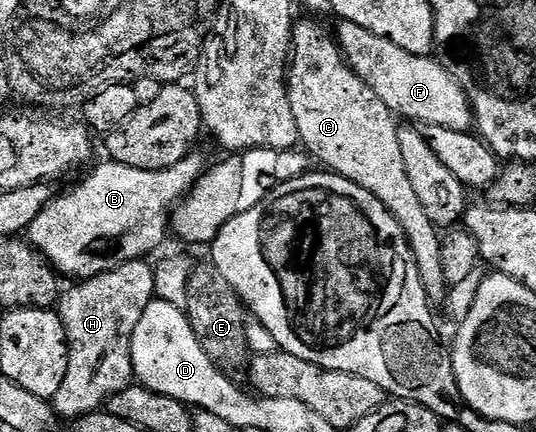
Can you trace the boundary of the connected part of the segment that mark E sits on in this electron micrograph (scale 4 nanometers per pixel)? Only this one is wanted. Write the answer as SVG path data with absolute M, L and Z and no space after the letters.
M213 264L195 265L190 272L190 283L186 286L186 317L192 324L192 332L196 332L196 340L208 352L208 356L223 372L235 372L247 365L252 351L246 335L248 311L242 304L237 292L220 276Z

